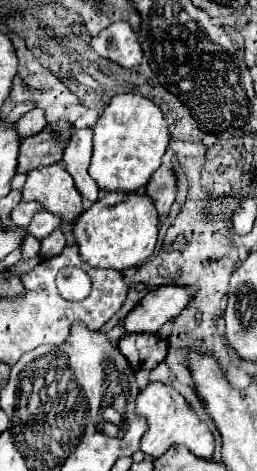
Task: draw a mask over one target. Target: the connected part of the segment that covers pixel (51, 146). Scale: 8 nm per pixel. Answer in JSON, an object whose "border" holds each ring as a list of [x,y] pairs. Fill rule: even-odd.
{"border":[[[58,120],[56,124],[48,124],[40,134],[22,138],[18,172],[30,172],[38,166],[60,164],[70,138],[72,122],[68,120]]]}

